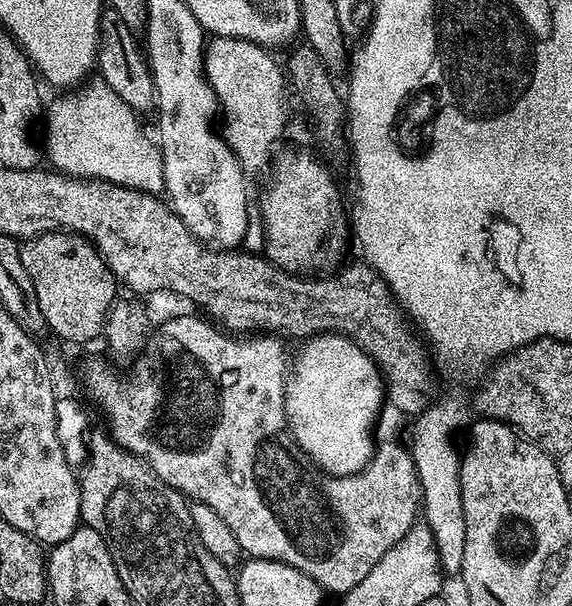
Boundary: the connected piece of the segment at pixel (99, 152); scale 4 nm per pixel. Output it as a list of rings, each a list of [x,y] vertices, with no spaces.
[[[92,77],[83,85],[77,86],[75,89],[69,90],[67,93],[60,93],[52,104],[47,104],[46,119],[48,115],[48,151],[46,147],[46,159],[49,159],[51,166],[57,172],[65,175],[74,175],[77,179],[105,179],[108,183],[117,183],[119,187],[134,187],[138,191],[145,191],[148,195],[159,196],[164,191],[164,152],[160,150],[157,140],[152,139],[146,132],[140,128],[137,112],[130,109],[130,105],[126,105],[126,101],[122,101],[122,97],[118,97],[118,93],[114,93],[114,89],[110,89],[110,85],[104,83],[99,77]]]

